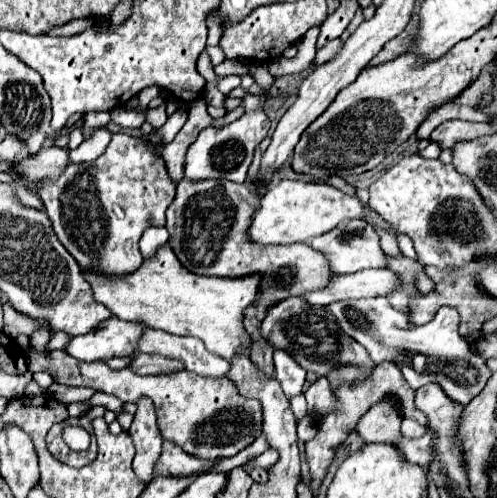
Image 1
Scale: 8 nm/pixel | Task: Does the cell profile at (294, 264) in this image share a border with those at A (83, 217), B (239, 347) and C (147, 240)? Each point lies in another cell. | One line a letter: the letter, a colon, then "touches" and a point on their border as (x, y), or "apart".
A: touches (170, 204)
B: touches (226, 277)
C: touches (169, 236)

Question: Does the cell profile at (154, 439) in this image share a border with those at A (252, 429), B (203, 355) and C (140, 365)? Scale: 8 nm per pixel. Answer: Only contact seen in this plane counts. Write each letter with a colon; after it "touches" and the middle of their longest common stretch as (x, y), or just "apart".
A: touches (155, 413)
B: apart
C: apart

